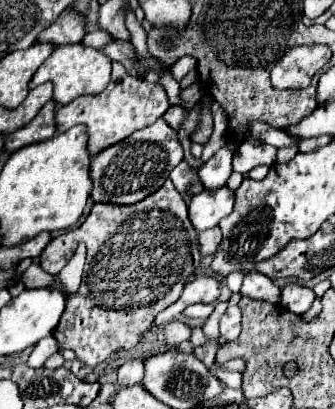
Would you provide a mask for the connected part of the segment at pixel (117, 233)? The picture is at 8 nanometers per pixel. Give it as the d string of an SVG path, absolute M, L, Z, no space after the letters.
M168 178L160 190L146 196L142 202L130 206L114 206L102 202L94 204L82 226L78 226L76 230L66 230L64 234L52 238L40 254L40 266L48 274L58 274L72 258L80 242L84 242L88 248L82 286L76 294L68 294L66 310L60 318L58 330L54 330L54 338L58 340L60 350L74 350L78 360L92 368L110 360L116 350L132 350L138 344L140 334L152 326L154 318L180 298L186 276L194 272L194 268L198 268L200 250L196 236L198 232L188 220L188 206Z

